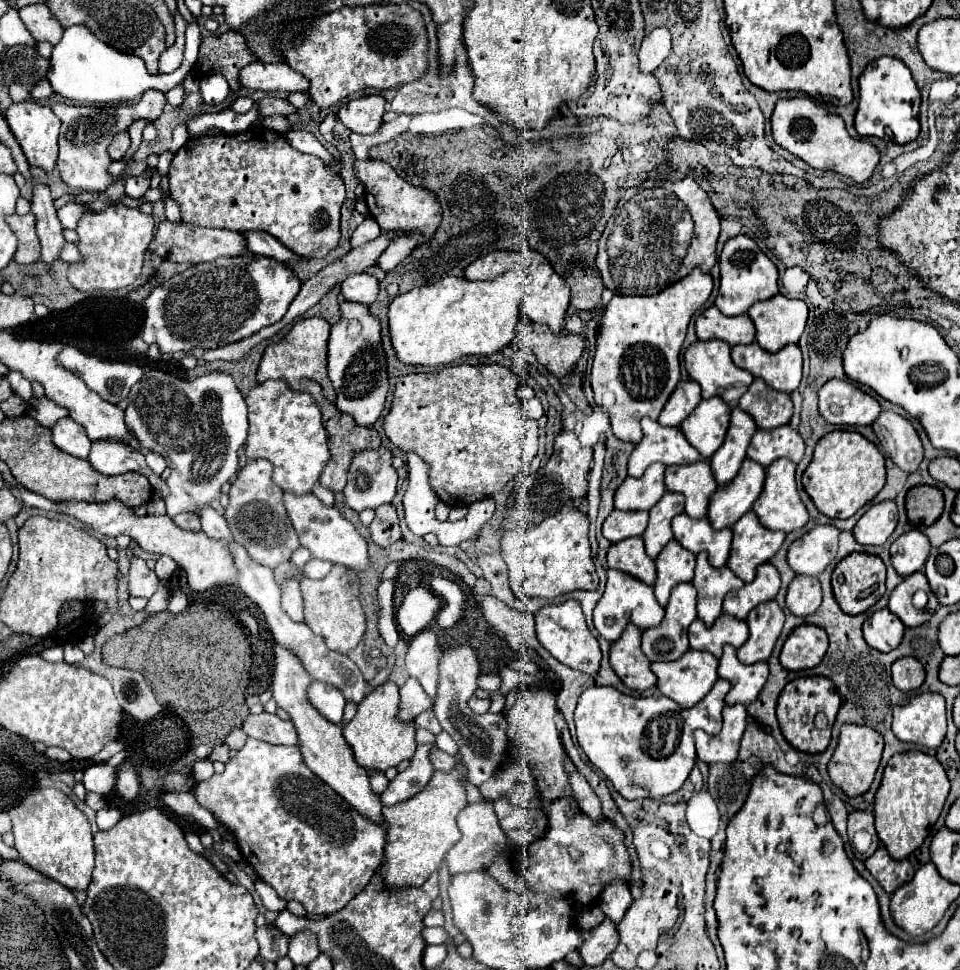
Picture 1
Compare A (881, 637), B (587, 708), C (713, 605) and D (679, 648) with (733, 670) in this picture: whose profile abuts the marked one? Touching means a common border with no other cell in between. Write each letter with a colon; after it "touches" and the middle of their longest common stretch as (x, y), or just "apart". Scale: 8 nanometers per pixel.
A: apart
B: touches (729, 689)
C: apart
D: apart

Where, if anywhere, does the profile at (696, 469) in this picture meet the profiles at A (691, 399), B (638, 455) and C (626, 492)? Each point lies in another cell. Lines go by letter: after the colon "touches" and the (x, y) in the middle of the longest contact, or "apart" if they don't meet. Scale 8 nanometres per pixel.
A: apart
B: touches (683, 463)
C: touches (663, 479)

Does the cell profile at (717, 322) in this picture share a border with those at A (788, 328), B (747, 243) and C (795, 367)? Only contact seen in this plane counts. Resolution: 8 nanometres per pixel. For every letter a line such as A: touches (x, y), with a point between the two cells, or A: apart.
A: touches (753, 325)
B: touches (728, 315)
C: touches (744, 343)

